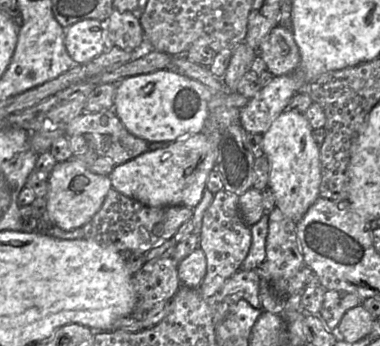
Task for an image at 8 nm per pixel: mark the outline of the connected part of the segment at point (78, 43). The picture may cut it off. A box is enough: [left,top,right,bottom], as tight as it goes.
[65,19,106,64]

